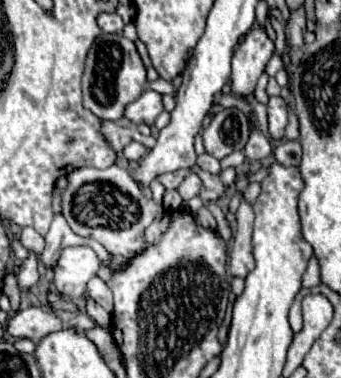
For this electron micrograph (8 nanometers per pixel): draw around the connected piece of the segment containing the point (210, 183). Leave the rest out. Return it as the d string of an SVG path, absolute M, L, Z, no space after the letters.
M193 167L195 173L199 173L201 181L203 181L203 187L201 187L201 199L203 201L215 201L219 199L223 193L225 193L225 185L221 183L221 179L217 175L211 175L207 171L201 171L199 167Z

